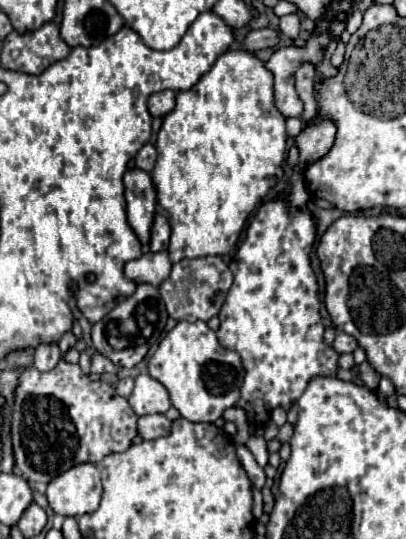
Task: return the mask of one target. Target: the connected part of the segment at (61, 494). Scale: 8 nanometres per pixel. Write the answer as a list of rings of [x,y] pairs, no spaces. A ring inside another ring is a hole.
[[[93,463],[73,465],[47,485],[49,507],[65,517],[93,513],[101,501],[101,475]]]

